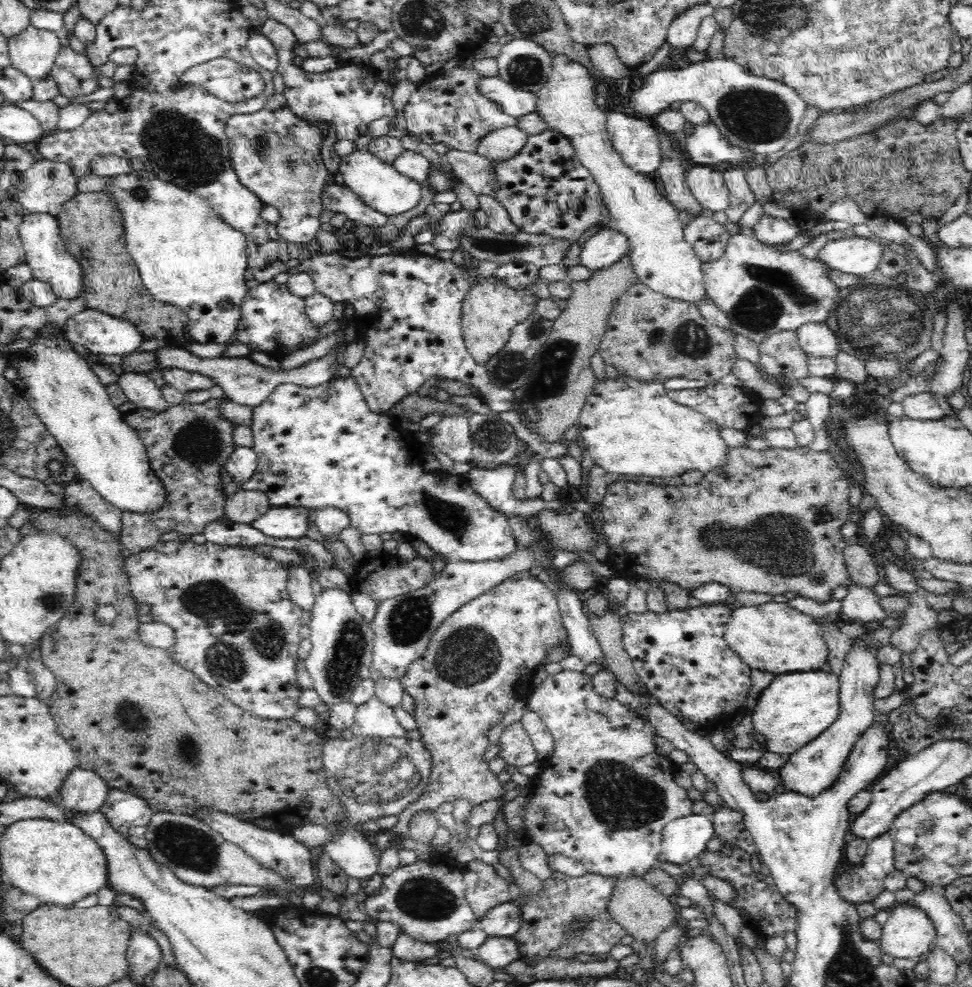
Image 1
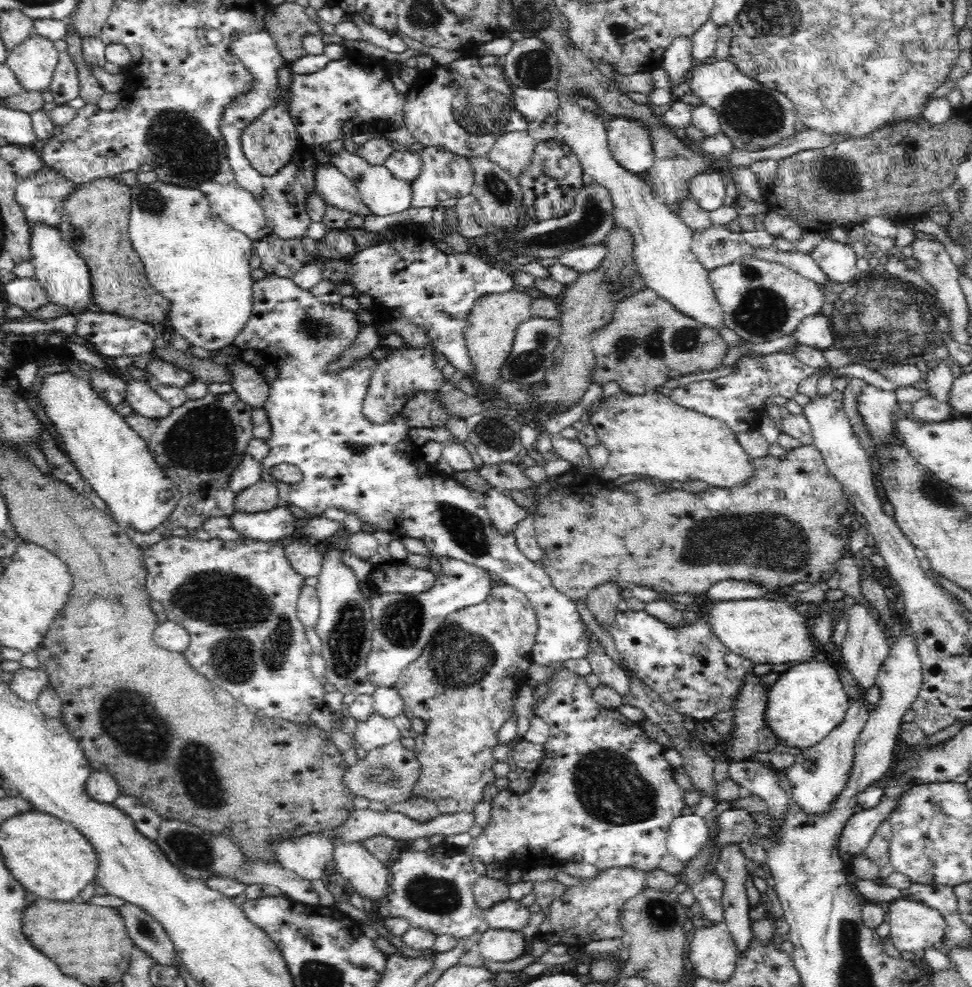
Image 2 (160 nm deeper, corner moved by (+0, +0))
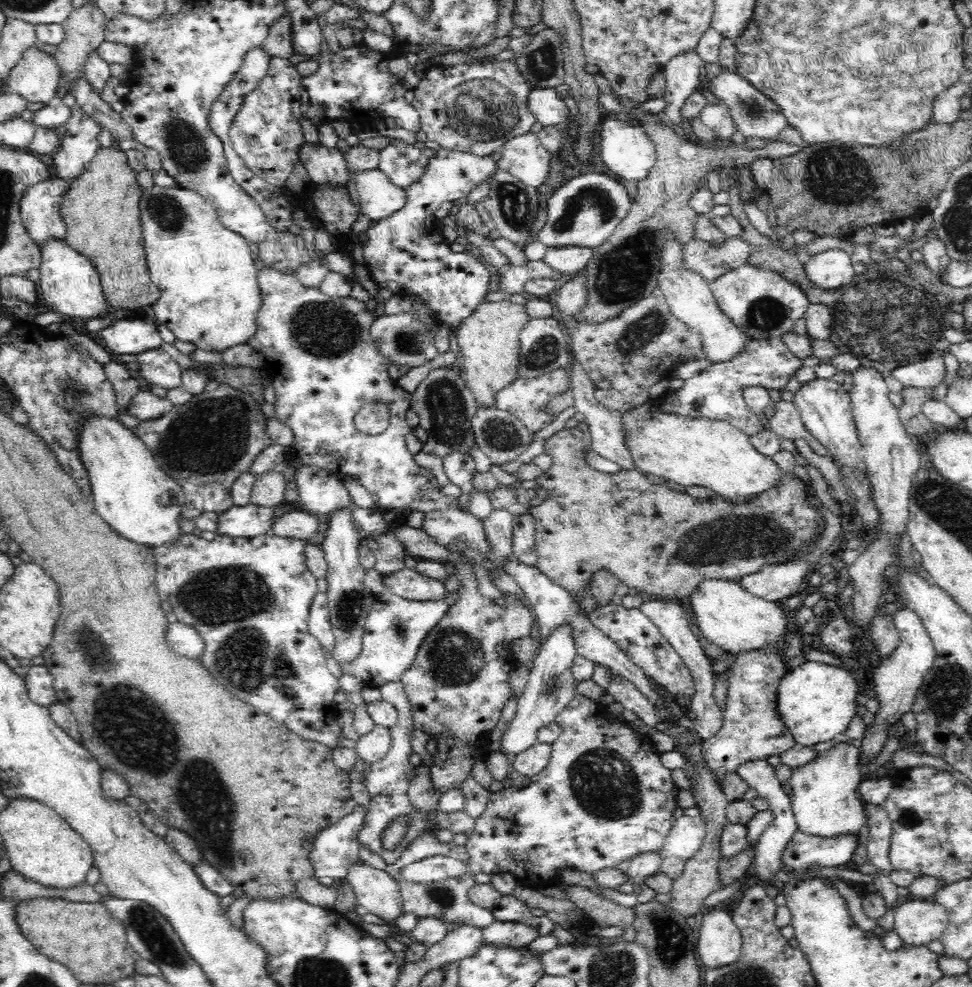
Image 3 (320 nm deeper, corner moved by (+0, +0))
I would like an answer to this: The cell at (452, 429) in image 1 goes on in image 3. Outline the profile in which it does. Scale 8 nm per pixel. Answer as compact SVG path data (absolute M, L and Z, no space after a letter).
M452 452L443 458L444 472L450 483L455 484L461 489L461 496L458 504L461 509L469 508L470 494L473 492L473 479L477 471L475 470L472 456L466 452Z

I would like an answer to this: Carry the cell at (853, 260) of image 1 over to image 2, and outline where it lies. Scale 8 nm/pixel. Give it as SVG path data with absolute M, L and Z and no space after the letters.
M824 238L810 253L830 282L853 282L860 273L867 273L873 263L859 256L851 246Z

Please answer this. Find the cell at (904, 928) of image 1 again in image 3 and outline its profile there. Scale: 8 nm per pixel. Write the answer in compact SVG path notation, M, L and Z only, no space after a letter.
M908 899L896 906L894 916L893 930L912 947L938 940L949 923L947 910L930 899Z

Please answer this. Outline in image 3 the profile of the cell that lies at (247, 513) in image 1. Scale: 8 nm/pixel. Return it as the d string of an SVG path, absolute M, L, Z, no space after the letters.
M276 469L270 470L261 475L256 475L251 504L274 508L285 504L284 493L286 492L287 481Z

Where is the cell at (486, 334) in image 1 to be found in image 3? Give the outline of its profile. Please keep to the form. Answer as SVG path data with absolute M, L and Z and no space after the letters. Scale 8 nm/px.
M511 301L480 303L478 308L465 318L457 330L459 346L458 366L464 371L464 382L472 391L476 402L486 409L495 406L495 396L499 390L512 384L518 378L520 364L520 331L529 321L525 305Z

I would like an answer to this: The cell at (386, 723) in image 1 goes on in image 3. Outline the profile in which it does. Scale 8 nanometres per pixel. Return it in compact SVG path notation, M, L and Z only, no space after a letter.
M374 726L368 734L356 741L357 757L371 765L378 763L391 748L391 731L383 726Z

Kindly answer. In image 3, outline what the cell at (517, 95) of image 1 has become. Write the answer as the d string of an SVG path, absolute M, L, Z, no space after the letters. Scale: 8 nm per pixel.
M532 88L526 103L534 118L544 127L562 127L564 120L568 120L570 116L570 110L564 101L554 88Z

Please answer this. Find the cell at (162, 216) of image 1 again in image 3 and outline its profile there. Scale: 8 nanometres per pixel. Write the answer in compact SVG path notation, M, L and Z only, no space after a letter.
M176 187L143 189L140 200L140 228L150 277L159 287L159 297L151 304L157 325L166 324L175 338L190 342L200 350L224 352L232 346L246 344L256 334L256 316L262 304L260 285L249 242L229 231L211 201L197 192Z

